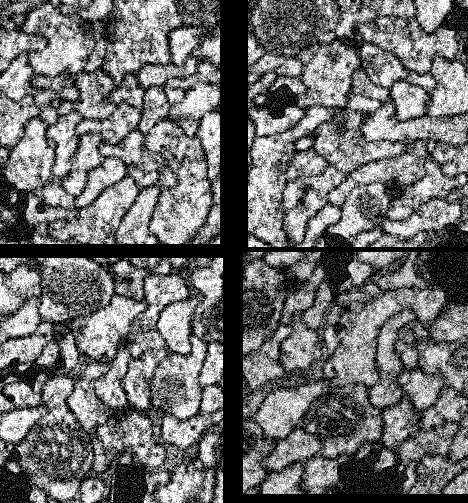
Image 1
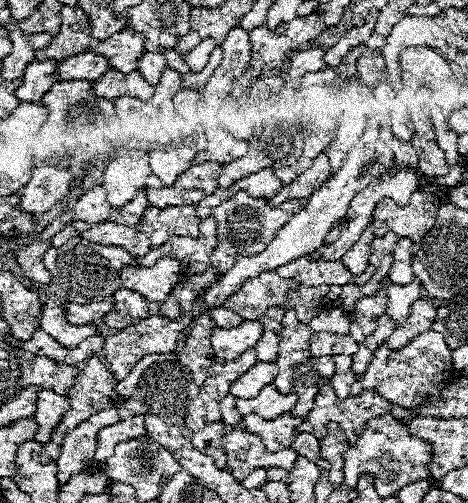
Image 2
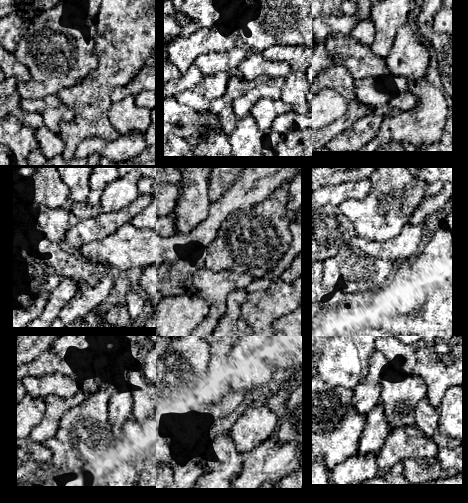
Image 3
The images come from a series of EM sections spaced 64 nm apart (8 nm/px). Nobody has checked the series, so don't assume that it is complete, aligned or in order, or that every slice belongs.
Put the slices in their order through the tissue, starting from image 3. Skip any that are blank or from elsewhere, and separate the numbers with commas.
3, 2, 1

